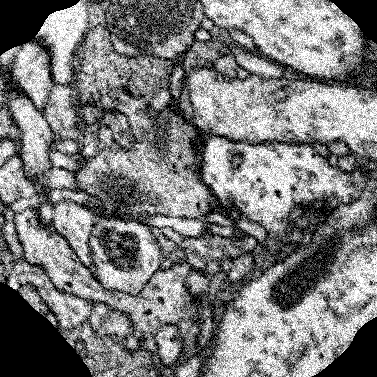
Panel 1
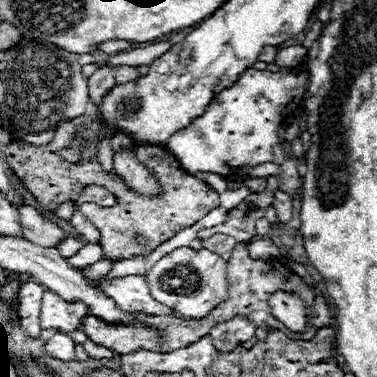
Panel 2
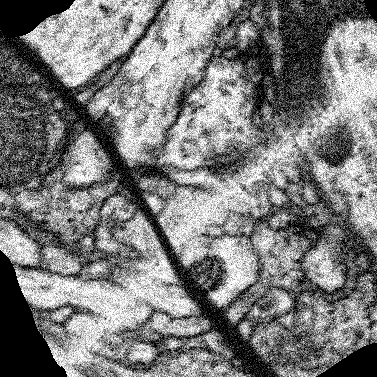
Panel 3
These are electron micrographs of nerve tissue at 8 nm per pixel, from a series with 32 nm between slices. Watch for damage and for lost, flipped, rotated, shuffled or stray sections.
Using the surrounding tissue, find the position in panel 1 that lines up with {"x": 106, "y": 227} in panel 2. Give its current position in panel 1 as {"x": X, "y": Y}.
{"x": 104, "y": 156}

